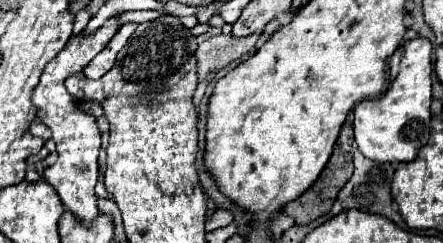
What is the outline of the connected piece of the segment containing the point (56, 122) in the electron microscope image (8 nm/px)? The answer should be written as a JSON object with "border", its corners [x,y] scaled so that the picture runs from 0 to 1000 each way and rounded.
{"border":[[[264,66],[242,82],[210,148],[165,148],[151,189],[102,272],[93,305],[93,337],[84,346],[74,379],[74,436],[84,444],[84,486],[120,543],[120,576],[129,593],[129,634],[133,658],[102,691],[97,733],[111,749],[124,790],[133,798],[147,864],[156,864],[183,922],[201,930],[219,889],[219,807],[214,807],[214,749],[219,749],[219,642],[223,642],[223,601],[228,601],[228,560],[214,510],[214,486],[183,461],[174,444],[174,412],[147,370],[147,329],[160,305],[183,296],[228,206],[233,189],[255,156],[255,140],[269,115]]]}

